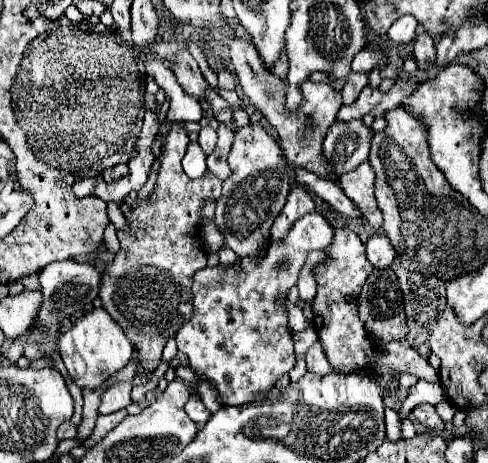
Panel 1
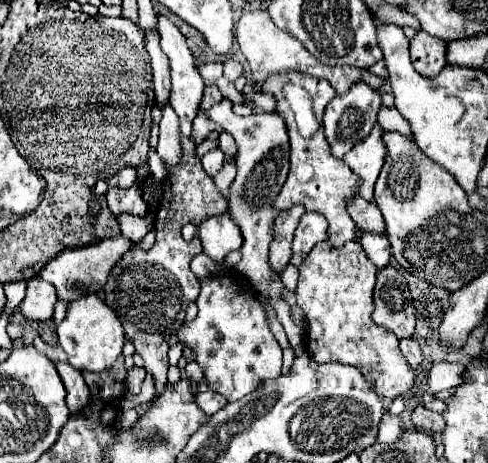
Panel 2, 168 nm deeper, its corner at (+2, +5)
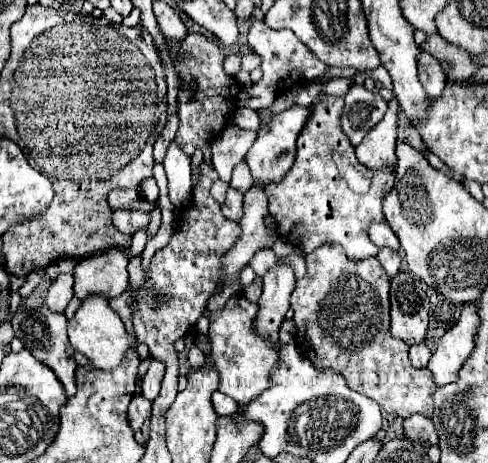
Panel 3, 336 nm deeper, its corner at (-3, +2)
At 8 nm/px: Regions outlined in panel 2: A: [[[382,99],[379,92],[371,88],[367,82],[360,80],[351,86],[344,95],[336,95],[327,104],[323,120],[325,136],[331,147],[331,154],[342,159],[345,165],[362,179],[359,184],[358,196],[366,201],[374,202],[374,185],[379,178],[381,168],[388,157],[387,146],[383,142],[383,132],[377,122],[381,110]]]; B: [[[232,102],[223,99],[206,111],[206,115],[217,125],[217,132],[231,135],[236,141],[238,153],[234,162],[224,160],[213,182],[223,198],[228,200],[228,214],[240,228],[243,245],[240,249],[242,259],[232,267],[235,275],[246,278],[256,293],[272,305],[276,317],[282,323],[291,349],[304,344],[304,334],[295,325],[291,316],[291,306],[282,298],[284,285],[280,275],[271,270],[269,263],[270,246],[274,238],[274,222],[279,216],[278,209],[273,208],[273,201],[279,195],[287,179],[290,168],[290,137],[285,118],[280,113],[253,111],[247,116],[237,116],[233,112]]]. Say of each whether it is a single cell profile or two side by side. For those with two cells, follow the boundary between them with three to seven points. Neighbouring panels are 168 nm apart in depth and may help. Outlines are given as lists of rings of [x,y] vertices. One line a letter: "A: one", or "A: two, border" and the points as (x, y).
A: two, border (377, 124), (360, 140), (342, 158)
B: two, border (234, 162), (235, 176), (227, 191), (228, 199)

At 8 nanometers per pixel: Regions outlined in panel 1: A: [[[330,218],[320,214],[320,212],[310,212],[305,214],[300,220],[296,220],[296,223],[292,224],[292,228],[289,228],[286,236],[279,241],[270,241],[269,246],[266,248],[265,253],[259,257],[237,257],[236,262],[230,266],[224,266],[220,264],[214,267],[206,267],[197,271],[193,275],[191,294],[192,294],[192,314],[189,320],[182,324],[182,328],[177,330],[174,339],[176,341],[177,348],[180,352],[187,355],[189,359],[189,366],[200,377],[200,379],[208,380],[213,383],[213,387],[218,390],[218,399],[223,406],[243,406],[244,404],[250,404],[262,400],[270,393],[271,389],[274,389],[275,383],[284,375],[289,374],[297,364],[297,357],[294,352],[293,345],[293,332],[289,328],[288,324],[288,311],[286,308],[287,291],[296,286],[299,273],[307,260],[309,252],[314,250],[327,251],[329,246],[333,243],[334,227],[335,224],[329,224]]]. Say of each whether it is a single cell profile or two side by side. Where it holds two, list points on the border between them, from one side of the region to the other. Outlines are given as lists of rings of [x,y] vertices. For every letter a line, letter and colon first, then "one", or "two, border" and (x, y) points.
A: one

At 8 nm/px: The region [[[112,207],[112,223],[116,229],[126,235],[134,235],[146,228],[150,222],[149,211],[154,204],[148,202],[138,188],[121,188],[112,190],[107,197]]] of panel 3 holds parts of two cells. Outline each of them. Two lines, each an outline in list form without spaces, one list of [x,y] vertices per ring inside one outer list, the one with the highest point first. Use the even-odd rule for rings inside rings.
[[[121,188],[112,190],[107,197],[108,204],[112,207],[112,211],[121,208],[137,209],[142,211],[151,211],[154,204],[148,202],[138,188]]]
[[[121,208],[112,213],[112,223],[126,235],[134,235],[138,230],[146,228],[149,222],[149,211]]]

